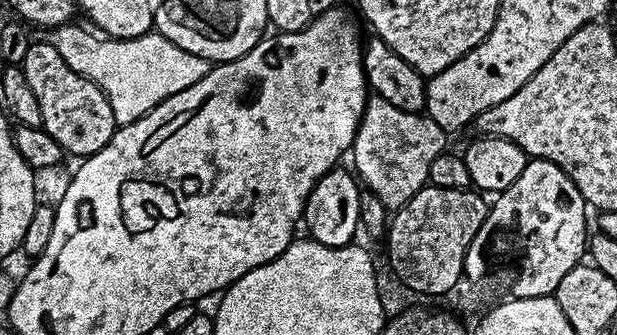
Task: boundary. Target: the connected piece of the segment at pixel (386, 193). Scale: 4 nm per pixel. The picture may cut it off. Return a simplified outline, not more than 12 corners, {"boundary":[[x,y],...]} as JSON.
{"boundary":[[367,100],[350,154],[394,213],[428,186],[448,132]]}

